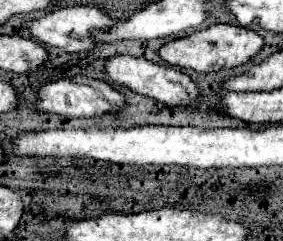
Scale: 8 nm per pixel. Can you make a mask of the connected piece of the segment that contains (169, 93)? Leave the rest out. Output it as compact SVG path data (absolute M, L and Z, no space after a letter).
M112 55L104 61L104 71L112 83L128 87L136 93L154 97L170 107L172 105L190 107L190 105L196 105L198 101L198 87L192 83L192 79L186 73L182 73L178 67L172 67L172 65L158 65L144 57L132 57L132 55Z

